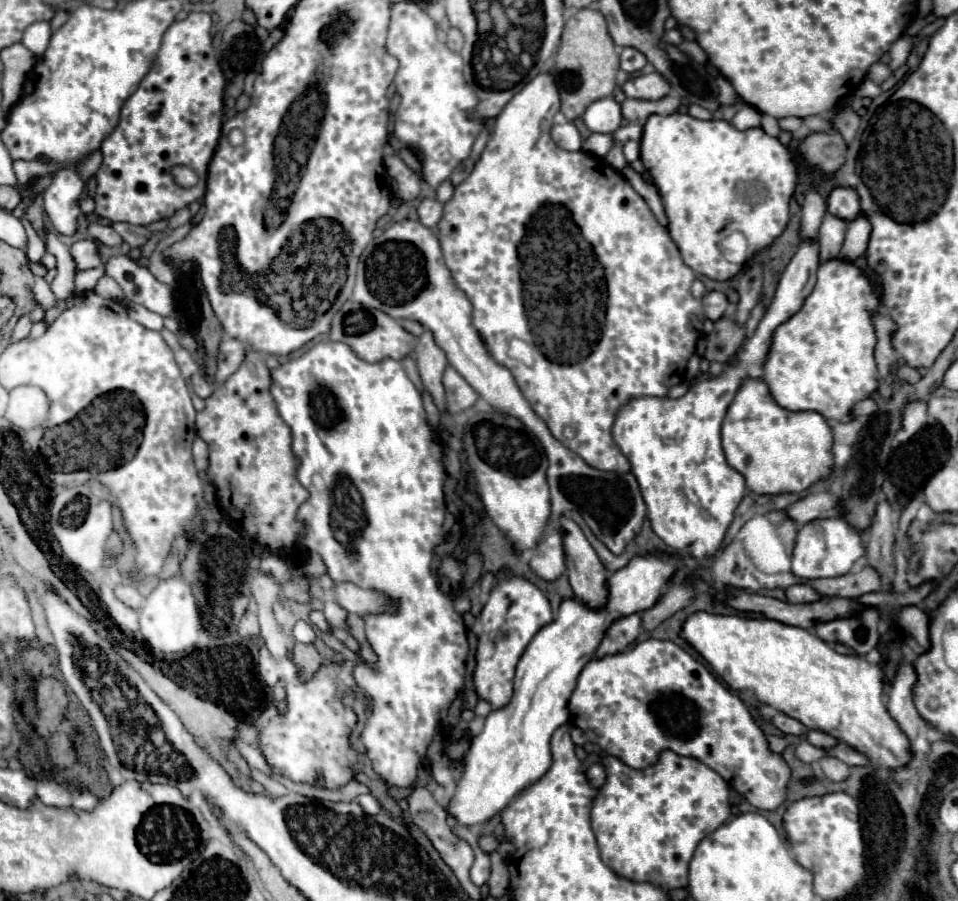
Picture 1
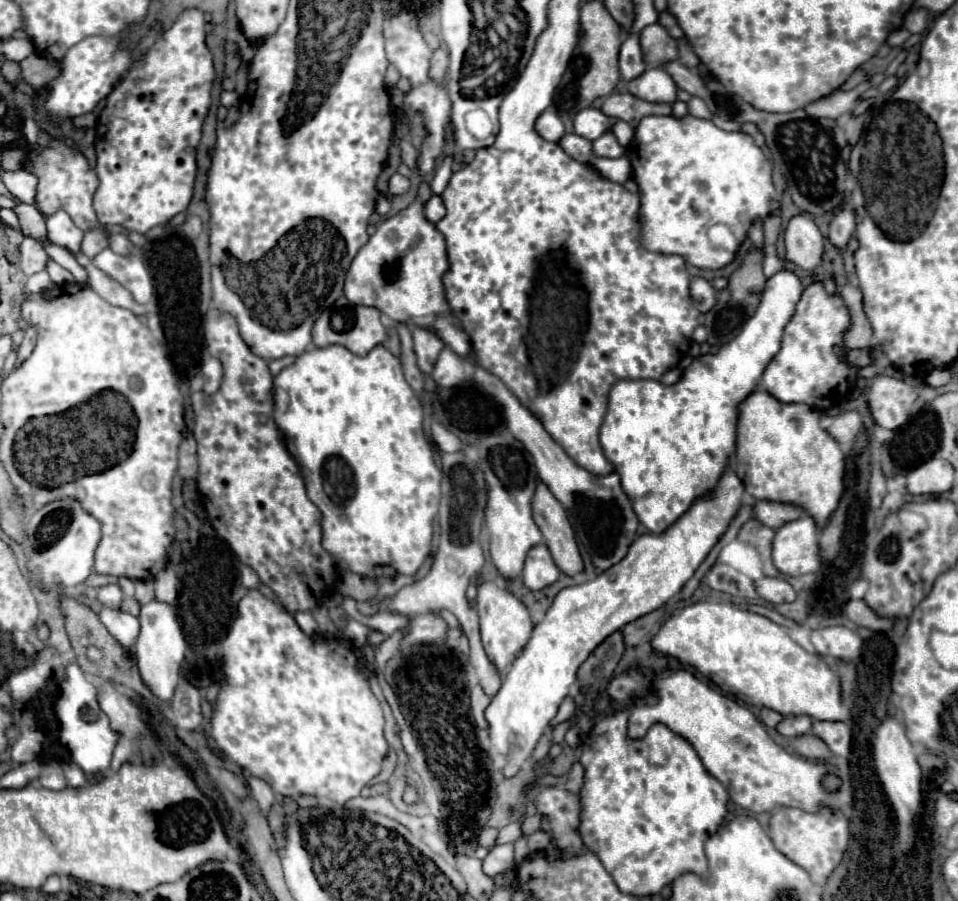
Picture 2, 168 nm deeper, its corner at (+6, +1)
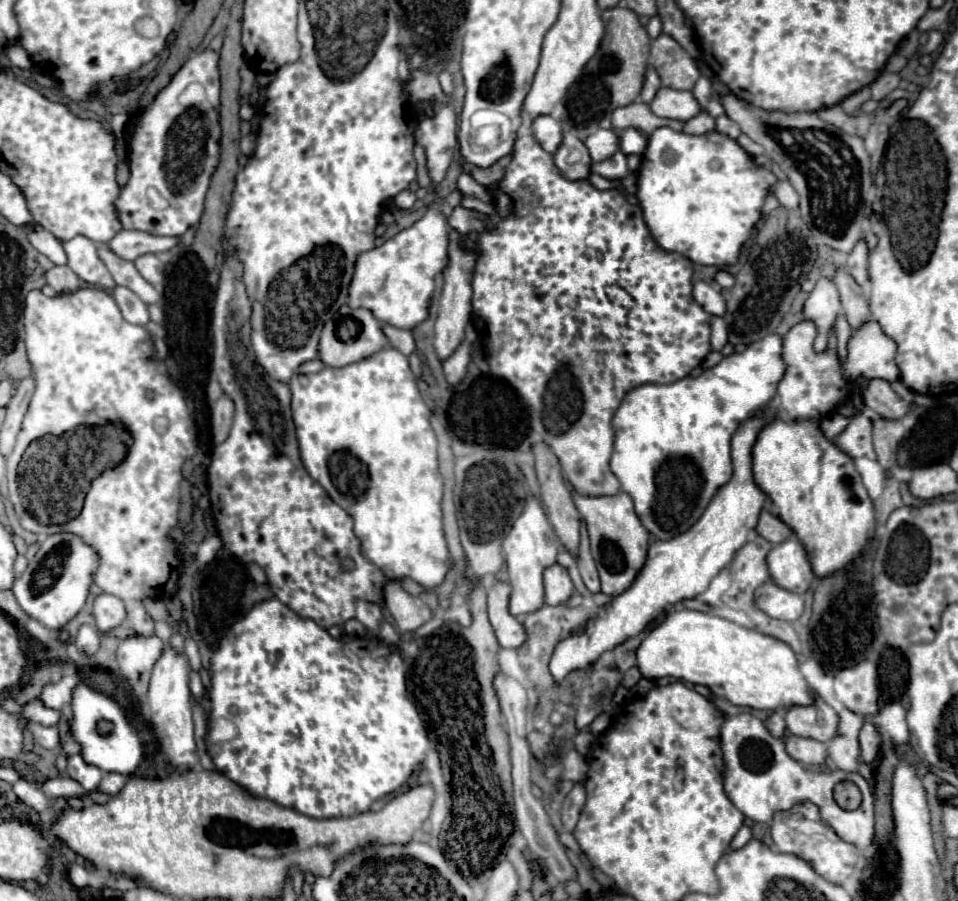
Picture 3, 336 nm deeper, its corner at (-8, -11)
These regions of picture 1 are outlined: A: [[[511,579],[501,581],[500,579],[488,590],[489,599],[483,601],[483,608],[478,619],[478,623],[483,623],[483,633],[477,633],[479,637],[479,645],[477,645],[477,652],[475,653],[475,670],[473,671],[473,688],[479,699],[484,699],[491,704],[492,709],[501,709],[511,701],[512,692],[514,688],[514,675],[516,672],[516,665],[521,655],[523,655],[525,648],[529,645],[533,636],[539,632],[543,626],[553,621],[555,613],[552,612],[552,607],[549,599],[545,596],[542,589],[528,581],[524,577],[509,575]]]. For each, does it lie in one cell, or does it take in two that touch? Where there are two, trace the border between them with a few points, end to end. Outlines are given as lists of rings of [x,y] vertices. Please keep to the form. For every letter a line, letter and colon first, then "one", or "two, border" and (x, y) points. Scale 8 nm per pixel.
A: one

